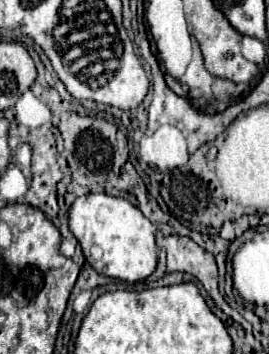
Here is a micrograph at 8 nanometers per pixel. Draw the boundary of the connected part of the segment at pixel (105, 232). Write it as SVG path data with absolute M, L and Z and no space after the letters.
M90 193L78 197L68 211L68 225L82 245L86 261L102 275L116 277L128 283L146 279L156 269L158 249L154 243L156 227L142 215L142 211L124 197L104 193Z

